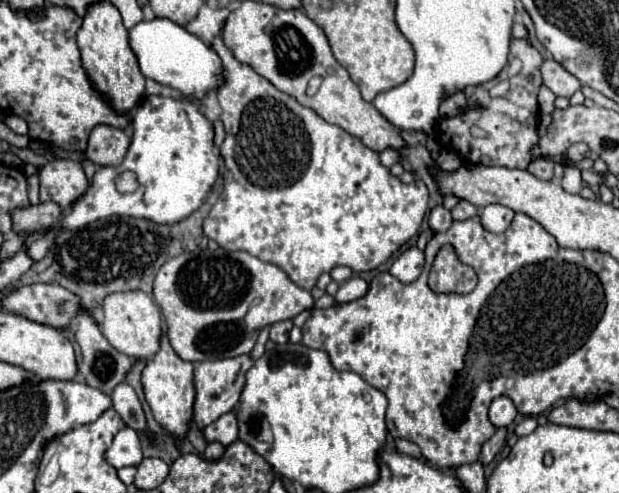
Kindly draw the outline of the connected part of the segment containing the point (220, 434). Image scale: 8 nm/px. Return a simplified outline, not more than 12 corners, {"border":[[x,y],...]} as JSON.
{"border":[[236,412],[204,428],[208,442],[228,446],[238,438]]}

